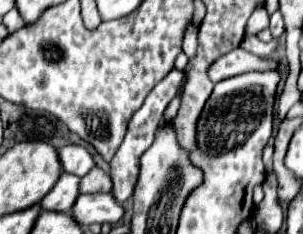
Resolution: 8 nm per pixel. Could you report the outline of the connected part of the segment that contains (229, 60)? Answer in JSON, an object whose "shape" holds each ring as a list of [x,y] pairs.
{"shape":[[[235,49],[223,57],[219,57],[213,67],[209,69],[211,79],[227,79],[233,75],[241,75],[247,71],[273,71],[279,69],[281,61],[277,59],[261,59],[253,53],[247,53],[245,49]]]}

